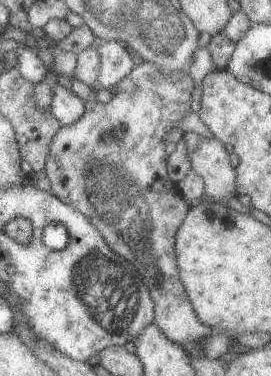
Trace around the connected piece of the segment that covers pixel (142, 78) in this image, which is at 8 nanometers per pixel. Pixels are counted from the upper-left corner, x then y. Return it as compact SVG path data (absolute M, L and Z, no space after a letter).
M144 61L142 65L135 66L117 86L120 91L109 103L93 99L86 101L80 121L64 126L56 135L46 173L53 186L52 192L79 208L103 233L112 251L128 259L138 269L155 304L155 323L164 331L164 335L178 343L189 356L198 357L203 355L202 341L214 332L200 322L178 275L176 235L193 204L181 195L178 184L168 177L169 155L166 153L166 135L178 128L178 121L182 117L192 112L195 84L187 72L168 75L162 73L155 63Z

